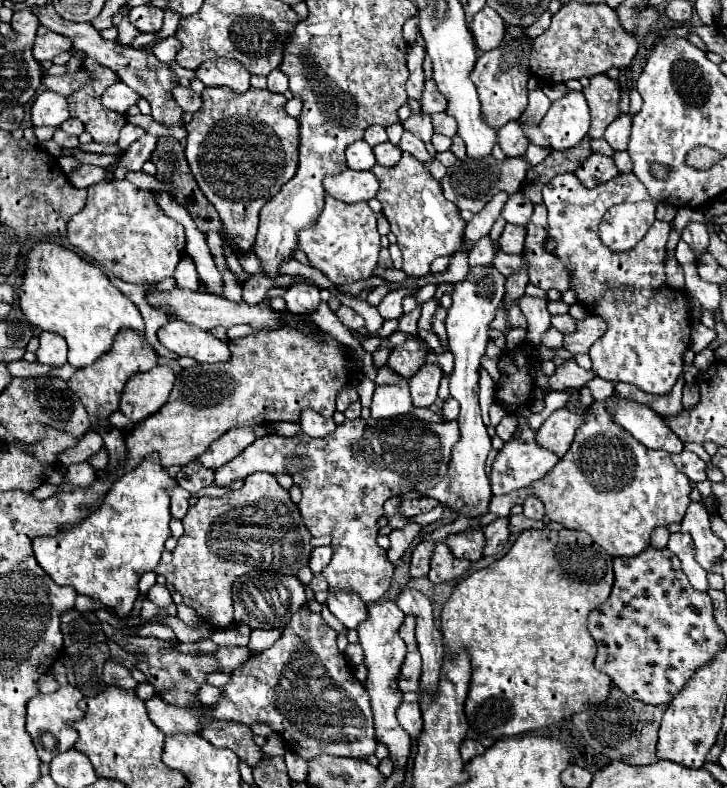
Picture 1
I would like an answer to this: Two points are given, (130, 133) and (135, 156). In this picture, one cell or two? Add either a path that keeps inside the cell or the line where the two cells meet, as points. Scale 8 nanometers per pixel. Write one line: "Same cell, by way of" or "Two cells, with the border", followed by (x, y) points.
Two cells, with the border (126, 151), (127, 148), (129, 148), (129, 146), (133, 145), (133, 142), (136, 142), (139, 138), (144, 137), (146, 133)

